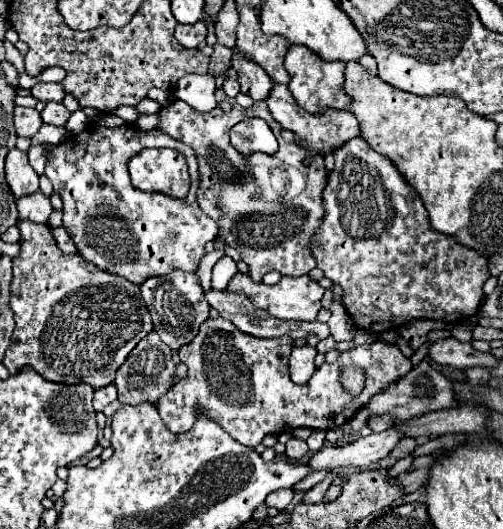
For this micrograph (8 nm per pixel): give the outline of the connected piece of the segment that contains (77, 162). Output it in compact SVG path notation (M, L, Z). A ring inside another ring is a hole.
M98 124L86 126L80 134L68 136L60 144L50 144L46 152L46 178L52 182L54 192L60 194L64 202L64 228L70 232L80 256L92 264L96 264L100 270L106 270L110 274L124 276L126 280L132 280L132 284L142 284L150 276L164 276L176 268L194 272L200 258L206 254L204 244L208 240L214 240L218 236L218 226L212 218L208 218L198 202L196 202L196 190L198 190L198 164L194 150L172 136L160 132L160 130L138 130L134 126L118 126L118 128L106 128ZM146 148L174 148L184 154L188 172L192 178L192 186L186 198L174 198L160 192L142 192L132 186L128 176L128 162L132 156Z

